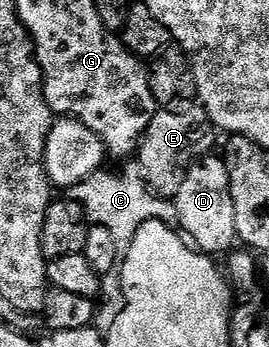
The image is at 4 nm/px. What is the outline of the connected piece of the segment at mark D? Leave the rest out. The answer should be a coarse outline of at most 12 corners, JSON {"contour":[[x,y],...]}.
{"contour":[[192,162],[173,202],[203,254],[236,246],[227,164]]}

